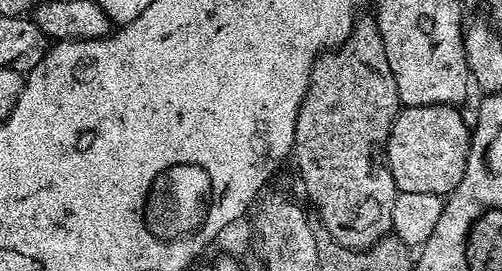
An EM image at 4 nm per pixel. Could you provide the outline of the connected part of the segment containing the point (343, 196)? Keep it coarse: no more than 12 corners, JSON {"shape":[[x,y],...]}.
{"shape":[[379,25],[314,64],[294,163],[351,250],[393,233],[401,109]]}

